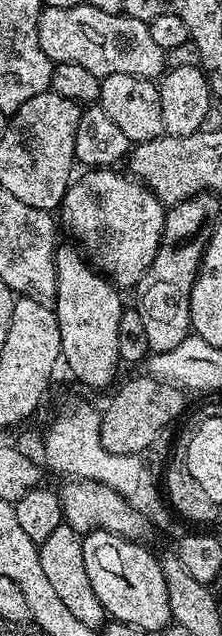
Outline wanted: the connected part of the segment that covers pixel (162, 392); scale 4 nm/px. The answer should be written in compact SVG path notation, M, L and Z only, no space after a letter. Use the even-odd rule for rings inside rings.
M142 373L130 379L110 399L110 404L101 408L100 441L108 453L142 455L158 439L158 434L173 419L178 419L187 410L187 392L172 383L162 383L150 374Z

